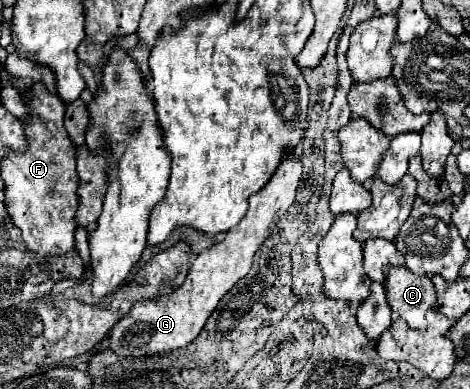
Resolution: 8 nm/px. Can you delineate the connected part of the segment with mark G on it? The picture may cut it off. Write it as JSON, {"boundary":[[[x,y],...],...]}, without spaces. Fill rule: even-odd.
{"boundary":[[[289,155],[283,165],[275,171],[271,181],[249,199],[249,211],[237,227],[227,231],[225,239],[213,245],[209,251],[195,257],[185,283],[171,295],[163,295],[155,301],[139,301],[133,309],[111,329],[109,349],[119,357],[145,357],[161,355],[181,347],[187,347],[205,327],[209,315],[215,311],[223,295],[247,275],[253,263],[255,251],[273,233],[279,219],[287,213],[295,201],[297,185],[301,179],[301,163],[297,155]]]}

